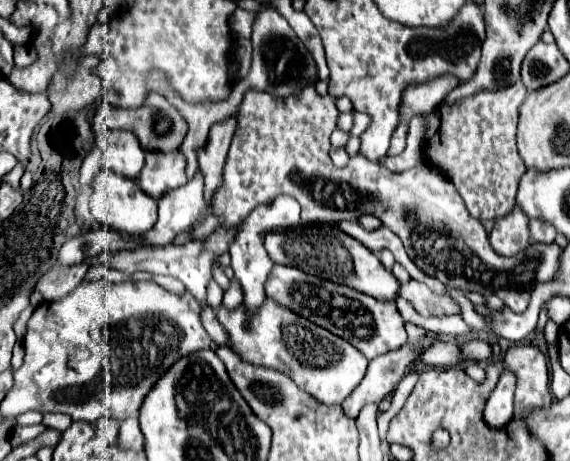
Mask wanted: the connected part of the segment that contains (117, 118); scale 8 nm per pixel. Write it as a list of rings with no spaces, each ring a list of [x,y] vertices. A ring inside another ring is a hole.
[[[151,92],[145,100],[145,106],[137,110],[111,110],[111,108],[107,110],[105,108],[105,124],[107,128],[133,132],[145,150],[157,150],[157,152],[179,150],[189,130],[185,118],[161,94],[155,94],[155,92]]]

